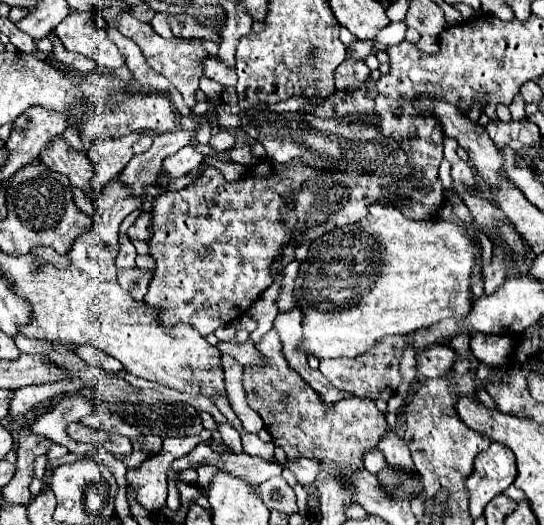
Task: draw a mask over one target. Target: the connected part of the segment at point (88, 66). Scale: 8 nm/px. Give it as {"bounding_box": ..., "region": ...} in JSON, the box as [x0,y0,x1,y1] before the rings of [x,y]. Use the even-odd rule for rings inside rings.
{"bounding_box":[70,52,100,74],"region":[[[70,52],[70,54],[74,54],[74,64],[72,64],[72,68],[74,68],[74,70],[78,70],[82,74],[87,74],[91,72],[92,69],[100,70],[98,65],[93,60],[73,52]]]}

